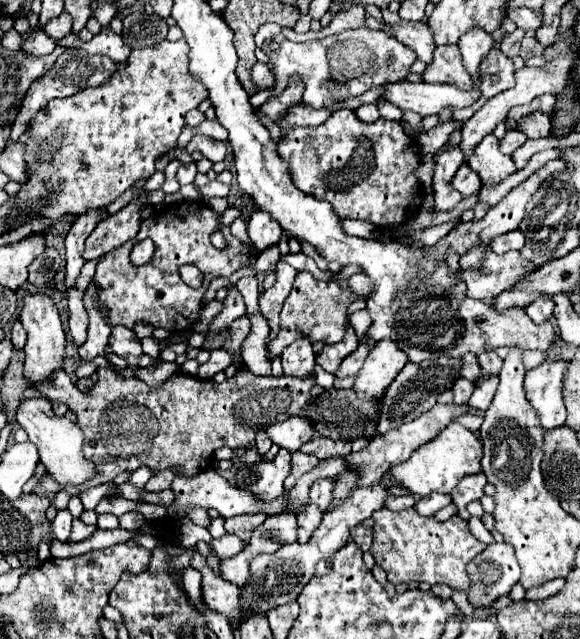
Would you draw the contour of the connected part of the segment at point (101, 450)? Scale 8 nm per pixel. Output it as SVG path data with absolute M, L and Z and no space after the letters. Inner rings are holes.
M99 368L99 380L89 392L79 392L79 388L69 380L69 374L65 370L53 372L51 383L43 382L34 388L39 390L45 398L51 398L51 402L63 402L69 406L69 410L77 416L77 424L83 430L83 456L87 460L93 460L95 464L95 476L79 486L61 486L57 480L47 474L41 482L43 492L55 494L55 492L69 492L79 494L83 490L89 490L93 486L111 482L121 472L133 472L141 466L149 466L155 474L150 478L145 489L150 492L159 492L169 489L175 476L195 476L211 466L215 450L227 446L233 450L243 450L255 446L255 434L275 422L281 422L289 416L299 416L305 408L305 404L311 398L311 388L315 386L315 376L311 380L295 380L295 376L255 376L247 368L239 368L237 374L221 384L215 380L201 380L183 372L173 374L169 380L163 382L159 388L151 388L139 378L123 378L111 368ZM181 466L181 472L175 472L173 468Z

